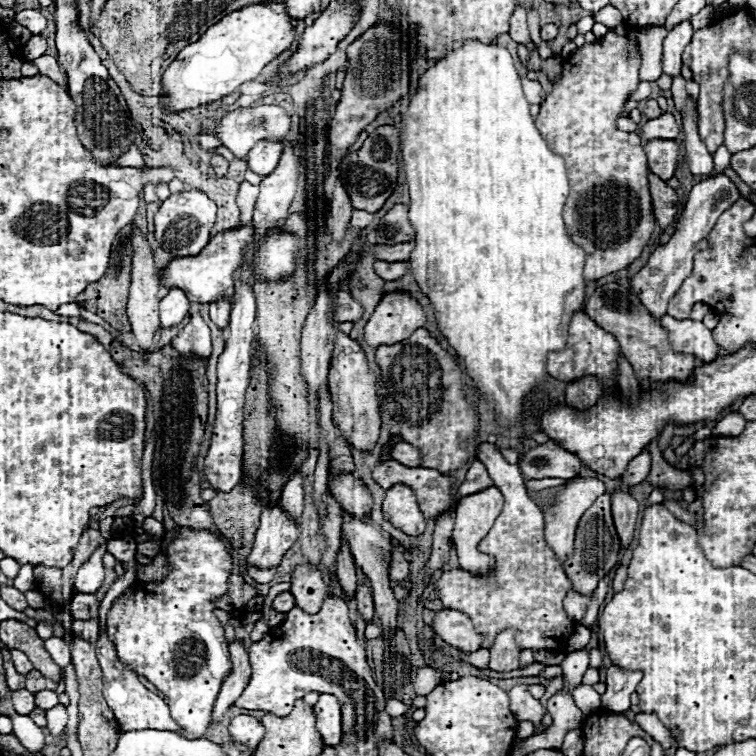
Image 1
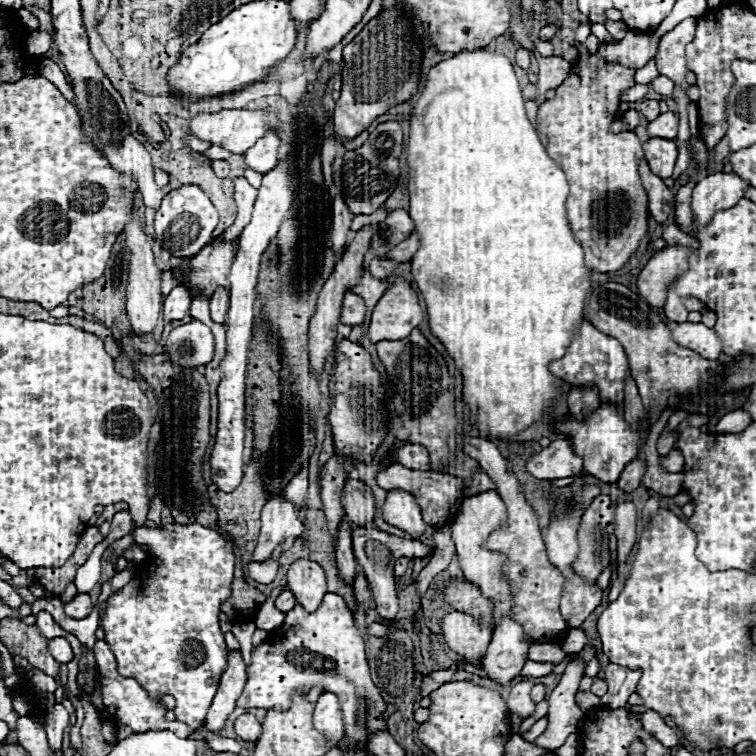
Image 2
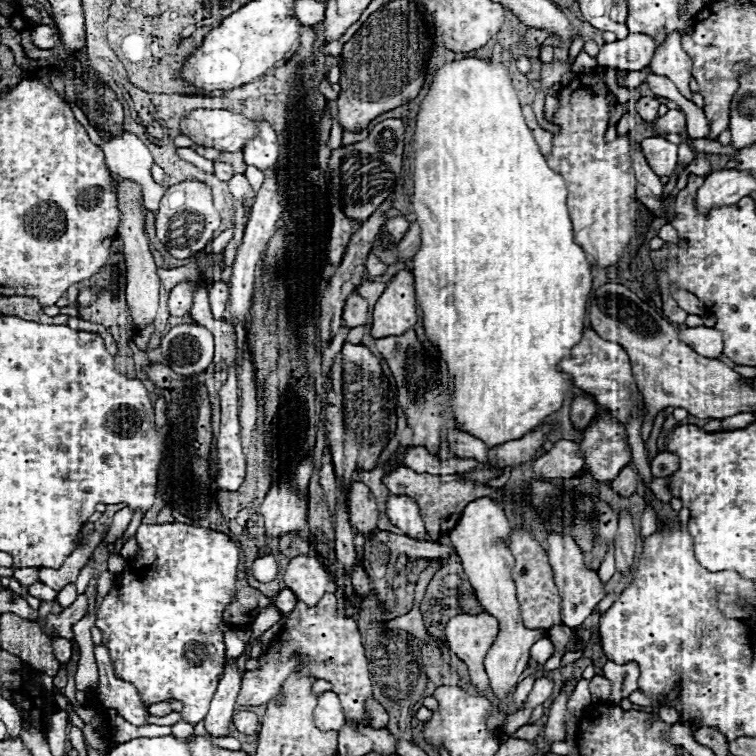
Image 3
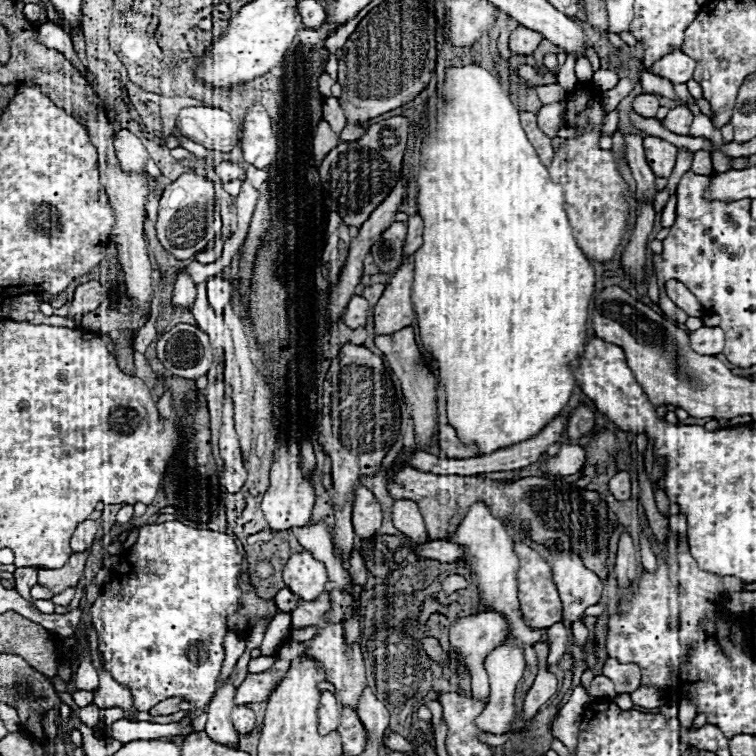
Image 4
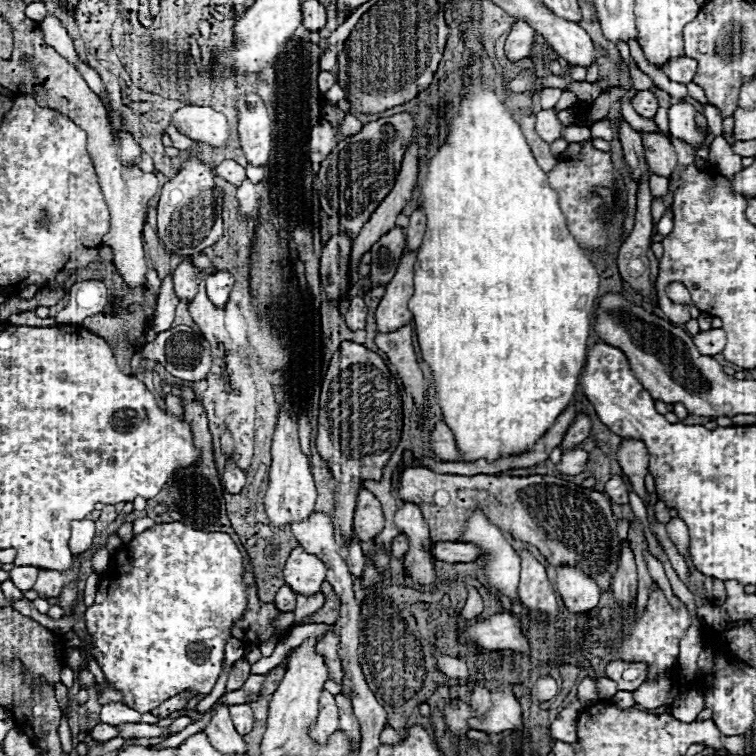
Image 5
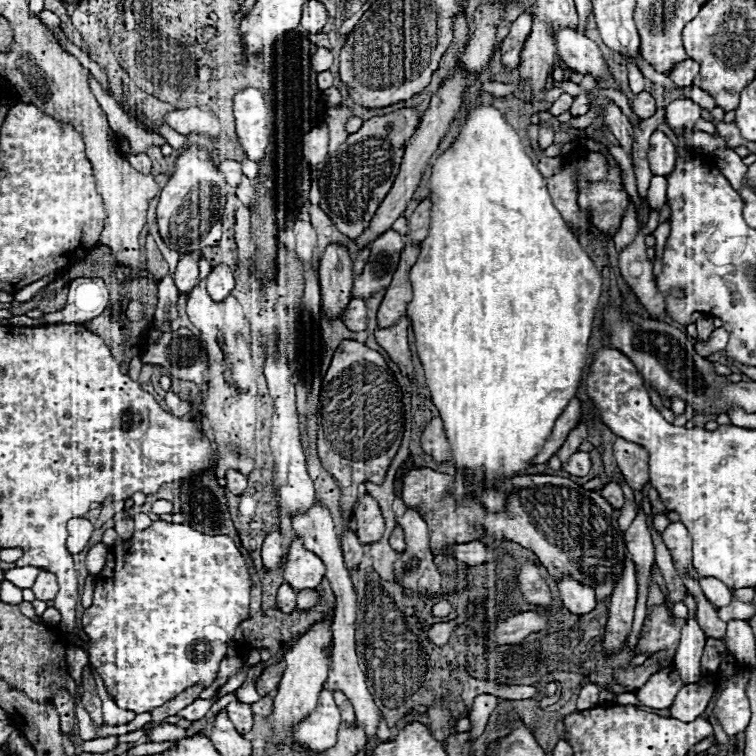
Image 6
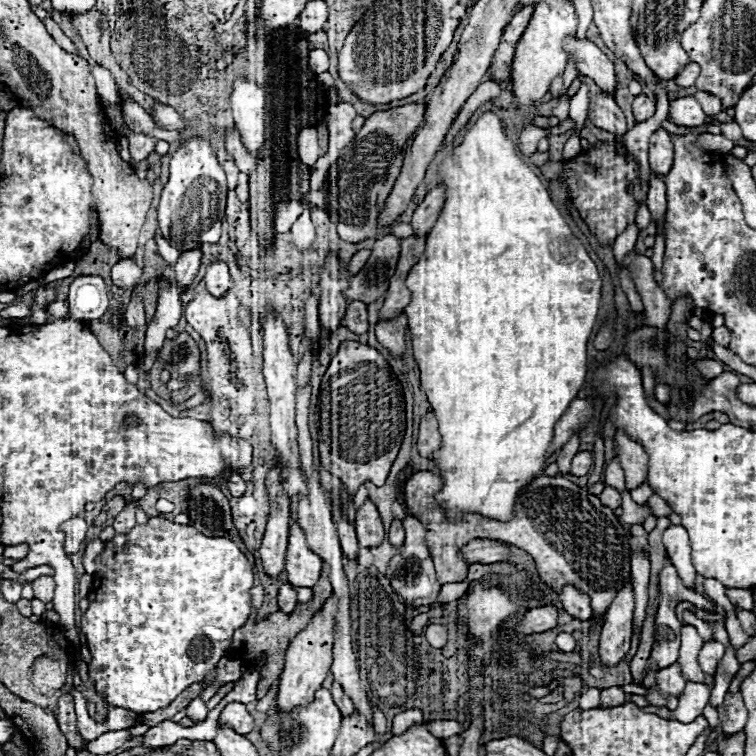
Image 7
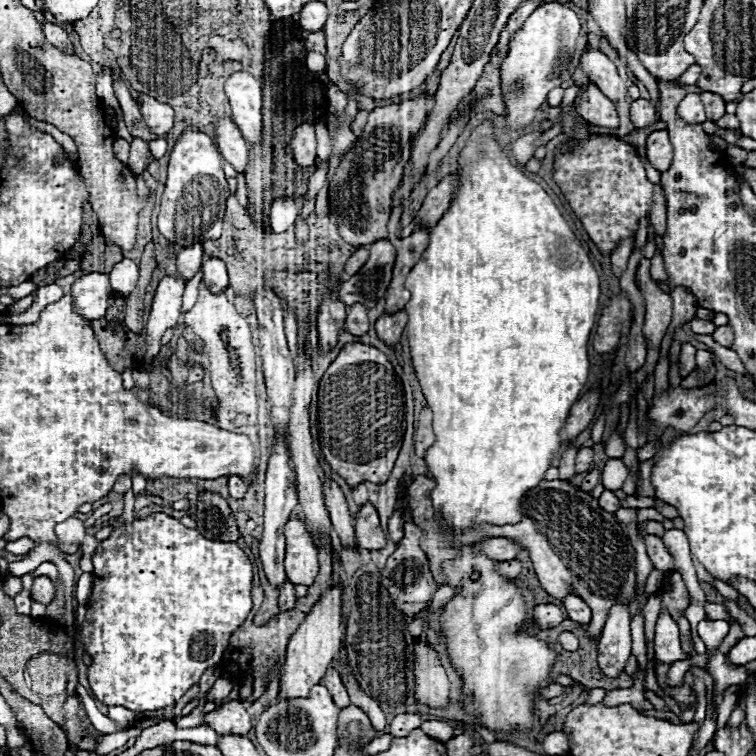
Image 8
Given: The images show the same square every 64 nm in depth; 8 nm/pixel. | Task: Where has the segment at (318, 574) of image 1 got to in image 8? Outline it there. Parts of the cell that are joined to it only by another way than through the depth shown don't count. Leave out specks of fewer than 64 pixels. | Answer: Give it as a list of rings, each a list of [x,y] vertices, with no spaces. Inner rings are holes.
[[[290,518],[284,526],[286,536],[286,576],[292,584],[310,586],[318,576],[318,550],[308,538],[304,524]]]

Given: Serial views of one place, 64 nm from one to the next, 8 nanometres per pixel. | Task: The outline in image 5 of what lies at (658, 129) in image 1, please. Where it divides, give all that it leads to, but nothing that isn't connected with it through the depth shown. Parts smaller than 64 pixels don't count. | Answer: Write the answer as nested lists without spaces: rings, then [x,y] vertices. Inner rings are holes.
[[[680,102],[670,106],[668,120],[670,120],[670,134],[684,140],[684,142],[705,141],[706,135],[696,128],[694,122],[694,106],[688,102]]]

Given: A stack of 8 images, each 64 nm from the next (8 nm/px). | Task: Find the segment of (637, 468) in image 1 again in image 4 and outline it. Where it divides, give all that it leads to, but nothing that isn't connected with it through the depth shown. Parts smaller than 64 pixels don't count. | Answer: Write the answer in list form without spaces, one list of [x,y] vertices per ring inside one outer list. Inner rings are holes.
[[[628,470],[618,472],[618,474],[608,482],[608,490],[616,496],[616,500],[628,500],[628,498],[630,498],[630,490],[632,490],[630,472],[628,472]]]

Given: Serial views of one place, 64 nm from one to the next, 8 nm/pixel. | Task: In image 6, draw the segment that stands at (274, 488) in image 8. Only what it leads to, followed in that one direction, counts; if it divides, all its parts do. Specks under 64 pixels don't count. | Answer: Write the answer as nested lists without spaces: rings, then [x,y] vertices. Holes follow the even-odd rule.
[[[272,530],[264,544],[262,544],[262,560],[264,560],[264,566],[266,568],[278,568],[280,560],[282,560],[282,554],[284,554],[284,534],[278,530]]]

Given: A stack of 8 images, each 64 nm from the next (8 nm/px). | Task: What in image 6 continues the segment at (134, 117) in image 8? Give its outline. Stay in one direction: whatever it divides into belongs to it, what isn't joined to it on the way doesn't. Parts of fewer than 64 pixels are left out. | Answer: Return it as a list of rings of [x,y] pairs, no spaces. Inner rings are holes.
[[[160,126],[158,130],[156,130],[160,136],[164,136],[166,140],[168,140],[168,144],[172,146],[172,148],[176,148],[176,150],[180,150],[180,148],[184,148],[186,144],[188,144],[188,138],[184,136],[184,134],[178,134],[176,130],[172,130],[170,126]]]

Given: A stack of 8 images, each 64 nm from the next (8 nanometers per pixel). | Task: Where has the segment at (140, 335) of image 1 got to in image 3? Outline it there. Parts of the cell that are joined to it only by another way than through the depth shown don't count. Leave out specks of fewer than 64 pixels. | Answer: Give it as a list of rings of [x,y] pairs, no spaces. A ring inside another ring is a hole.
[[[114,176],[116,192],[118,192],[118,206],[122,212],[122,224],[118,228],[118,238],[124,242],[124,256],[126,256],[126,300],[130,308],[130,316],[138,330],[150,326],[158,312],[158,290],[160,290],[160,278],[158,268],[154,264],[150,242],[144,236],[144,214],[142,214],[142,188],[132,180],[122,180]]]

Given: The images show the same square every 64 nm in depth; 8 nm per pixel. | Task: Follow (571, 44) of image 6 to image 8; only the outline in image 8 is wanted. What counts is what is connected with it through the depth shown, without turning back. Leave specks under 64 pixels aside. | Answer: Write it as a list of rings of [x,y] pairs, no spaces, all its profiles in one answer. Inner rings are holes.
[[[586,48],[580,58],[580,68],[612,102],[626,98],[626,86],[620,80],[614,62],[610,62],[600,50]]]

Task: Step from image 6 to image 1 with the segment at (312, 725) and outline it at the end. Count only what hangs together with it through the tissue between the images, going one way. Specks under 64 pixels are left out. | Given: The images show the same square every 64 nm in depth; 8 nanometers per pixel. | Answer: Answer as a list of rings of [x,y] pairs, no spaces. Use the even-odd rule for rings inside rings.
[[[320,694],[314,712],[316,712],[316,728],[322,734],[324,742],[328,746],[336,746],[342,736],[342,718],[338,700],[332,694]]]

